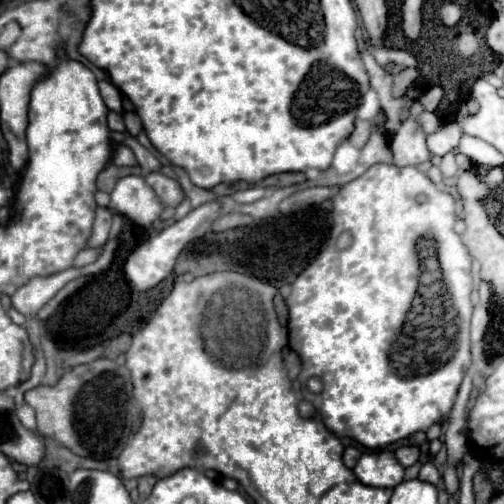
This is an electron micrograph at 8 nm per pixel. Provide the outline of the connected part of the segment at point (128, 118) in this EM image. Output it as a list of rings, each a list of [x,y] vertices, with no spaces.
[[[127,112],[123,114],[123,119],[128,133],[131,136],[138,136],[142,131],[142,122],[140,122],[140,118],[133,112]]]

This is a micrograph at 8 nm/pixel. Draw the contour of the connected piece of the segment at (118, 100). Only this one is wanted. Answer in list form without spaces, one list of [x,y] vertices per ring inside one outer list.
[[[107,80],[99,81],[98,86],[107,108],[116,112],[123,112],[122,95],[120,90]]]

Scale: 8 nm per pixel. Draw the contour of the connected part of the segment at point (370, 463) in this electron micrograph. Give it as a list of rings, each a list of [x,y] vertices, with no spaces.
[[[374,452],[362,454],[354,466],[354,474],[366,486],[376,488],[394,488],[404,478],[404,468],[394,460],[392,452]]]

